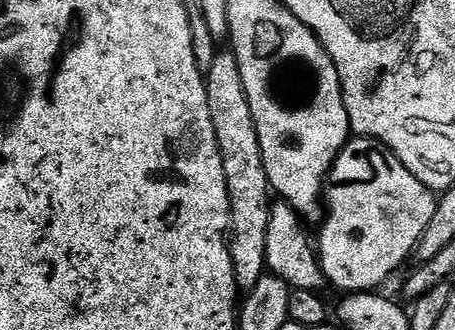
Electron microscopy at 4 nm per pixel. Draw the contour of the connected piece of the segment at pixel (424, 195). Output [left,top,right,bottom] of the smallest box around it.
[317,136,437,294]

